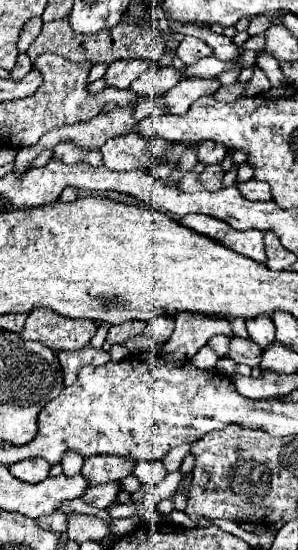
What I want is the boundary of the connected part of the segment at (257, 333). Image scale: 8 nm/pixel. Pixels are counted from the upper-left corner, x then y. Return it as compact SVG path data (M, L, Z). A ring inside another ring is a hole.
M270 317L248 319L246 327L250 327L250 339L256 341L262 349L266 349L274 341L274 323Z

